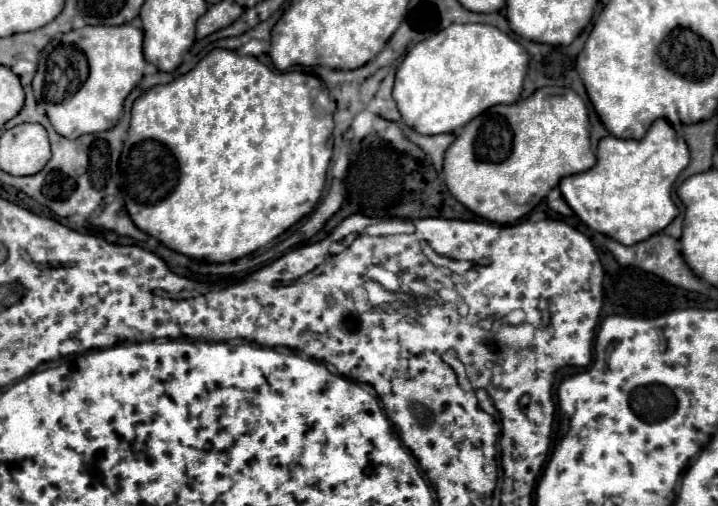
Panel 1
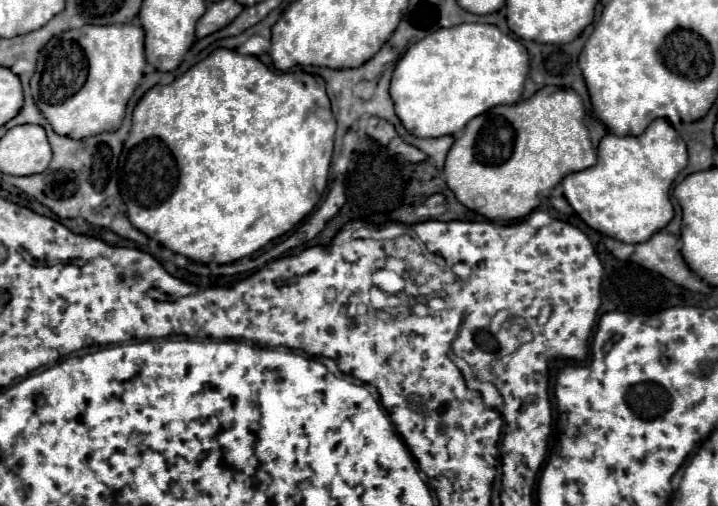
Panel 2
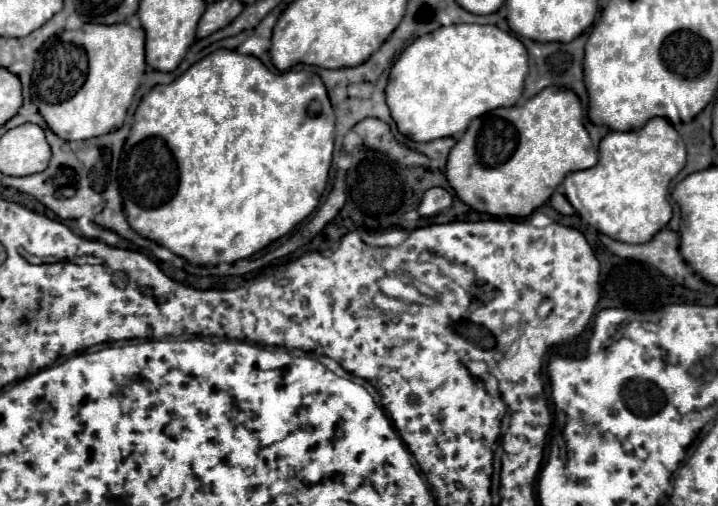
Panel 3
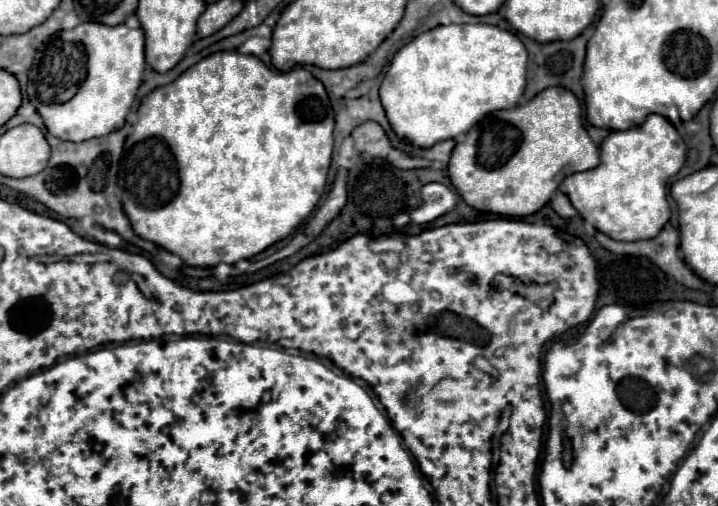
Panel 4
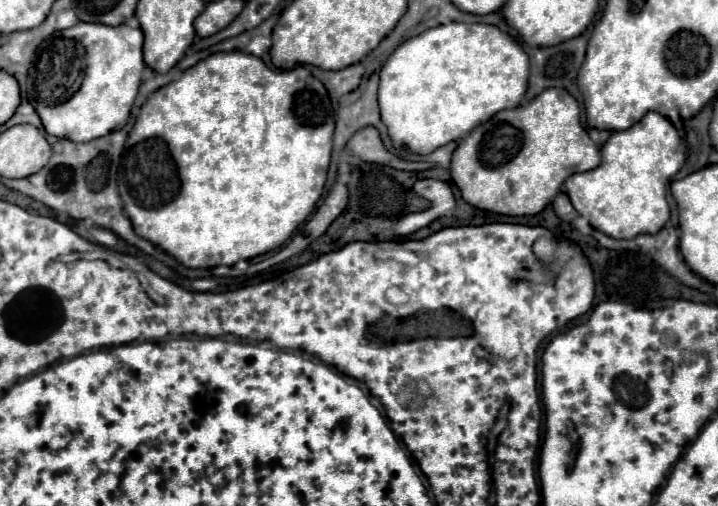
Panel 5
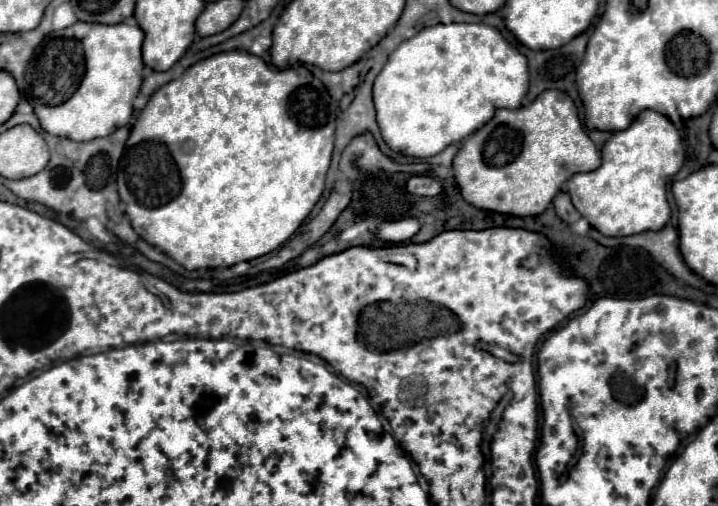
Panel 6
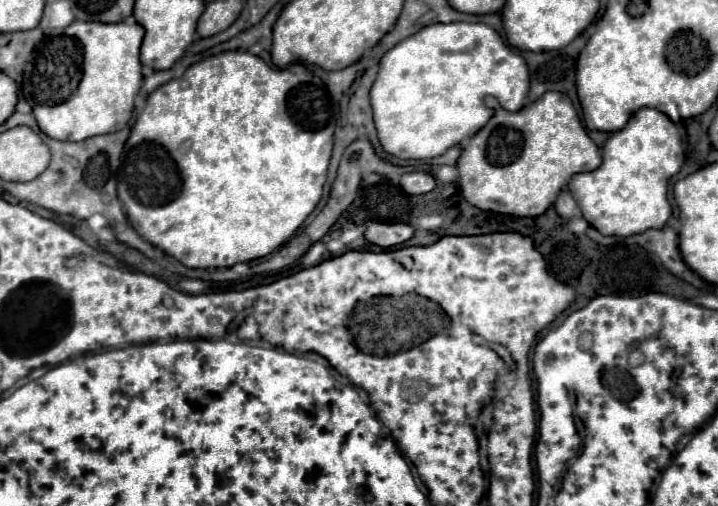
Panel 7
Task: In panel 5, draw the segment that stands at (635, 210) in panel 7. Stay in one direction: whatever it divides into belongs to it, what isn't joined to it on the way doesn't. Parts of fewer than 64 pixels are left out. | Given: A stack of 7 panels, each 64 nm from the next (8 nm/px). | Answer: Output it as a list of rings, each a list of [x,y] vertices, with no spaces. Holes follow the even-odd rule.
[[[646,112],[632,128],[614,132],[602,146],[602,164],[590,172],[572,174],[564,182],[564,192],[580,216],[606,236],[656,234],[670,218],[666,184],[682,168],[686,156],[686,145],[672,122],[658,112]]]

